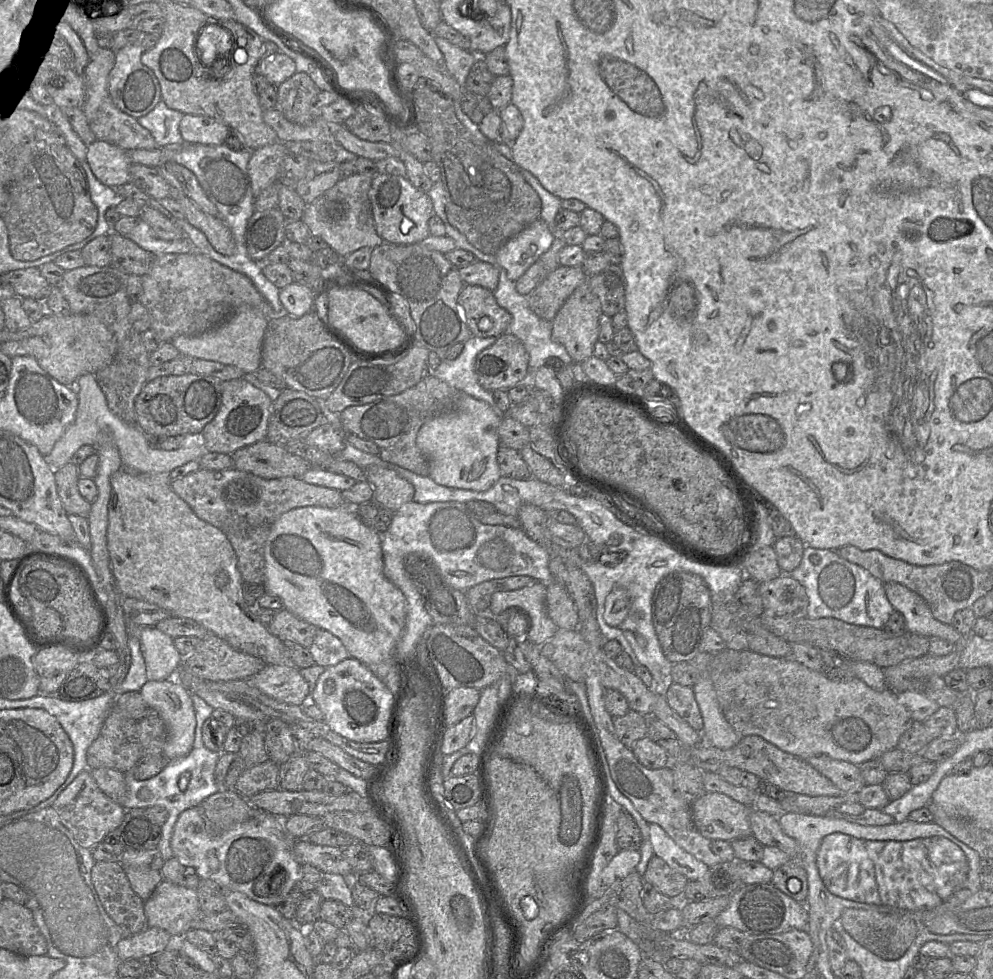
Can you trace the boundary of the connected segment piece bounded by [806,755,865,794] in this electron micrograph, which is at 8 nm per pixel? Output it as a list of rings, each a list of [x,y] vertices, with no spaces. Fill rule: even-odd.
[[[826,755],[813,756],[806,761],[844,793],[857,794],[865,786],[858,765]]]

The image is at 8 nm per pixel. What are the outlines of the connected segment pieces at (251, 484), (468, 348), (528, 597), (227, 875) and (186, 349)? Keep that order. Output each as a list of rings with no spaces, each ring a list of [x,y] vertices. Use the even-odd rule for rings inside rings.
[[[234,467],[213,471],[199,469],[170,482],[181,497],[202,520],[219,528],[230,541],[242,579],[248,583],[264,583],[264,545],[275,520],[300,507],[354,509],[336,489],[309,484],[298,477],[264,479]]]
[[[471,336],[465,343],[461,354],[454,360],[442,360],[440,365],[429,374],[446,382],[460,392],[464,392],[476,399],[483,400],[501,418],[505,418],[495,404],[493,392],[484,389],[478,382],[474,371],[476,356],[484,349],[495,343],[498,337],[480,338]]]
[[[536,582],[518,590],[496,592],[490,602],[490,609],[494,614],[500,614],[509,608],[524,612],[529,620],[527,638],[539,647],[558,630],[546,610],[546,583]]]
[[[200,805],[189,808],[179,815],[170,845],[173,856],[185,867],[191,867],[200,879],[210,879],[222,890],[241,892],[253,901],[274,908],[297,888],[303,865],[294,856],[293,846],[297,839],[286,829],[287,816],[258,812],[257,817],[236,823],[220,835],[210,836]],[[278,871],[283,875],[281,886],[272,895],[258,896],[254,892],[255,884]]]
[[[242,307],[219,326],[196,336],[177,336],[170,342],[180,354],[233,365],[245,373],[256,373],[261,366],[261,351],[268,319],[253,307]]]

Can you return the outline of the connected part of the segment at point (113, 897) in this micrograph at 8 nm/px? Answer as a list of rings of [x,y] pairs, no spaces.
[[[96,861],[91,879],[104,910],[119,926],[122,938],[149,927],[144,903],[132,889],[123,865],[118,861]]]

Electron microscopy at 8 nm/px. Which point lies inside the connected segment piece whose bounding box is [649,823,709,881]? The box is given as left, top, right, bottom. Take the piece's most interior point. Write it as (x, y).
(664, 847)

